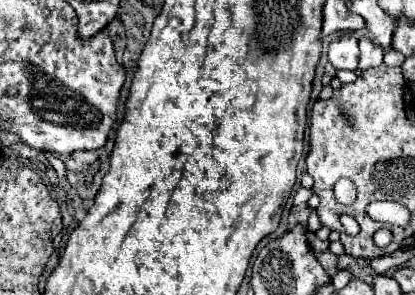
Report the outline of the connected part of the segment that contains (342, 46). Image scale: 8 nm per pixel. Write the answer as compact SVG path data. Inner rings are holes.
M341 36L329 44L329 62L335 70L357 70L359 64L359 48L355 36Z

